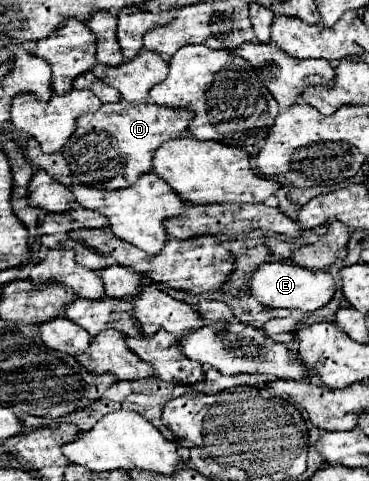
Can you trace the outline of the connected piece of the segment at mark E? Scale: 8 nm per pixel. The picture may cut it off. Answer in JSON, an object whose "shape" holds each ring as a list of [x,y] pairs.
{"shape":[[[274,261],[274,263],[262,263],[258,265],[252,275],[250,275],[250,285],[248,285],[248,295],[254,297],[256,301],[264,303],[266,307],[288,307],[288,309],[302,309],[302,311],[316,311],[324,307],[334,291],[334,279],[324,273],[324,271],[310,271],[286,261]]]}

